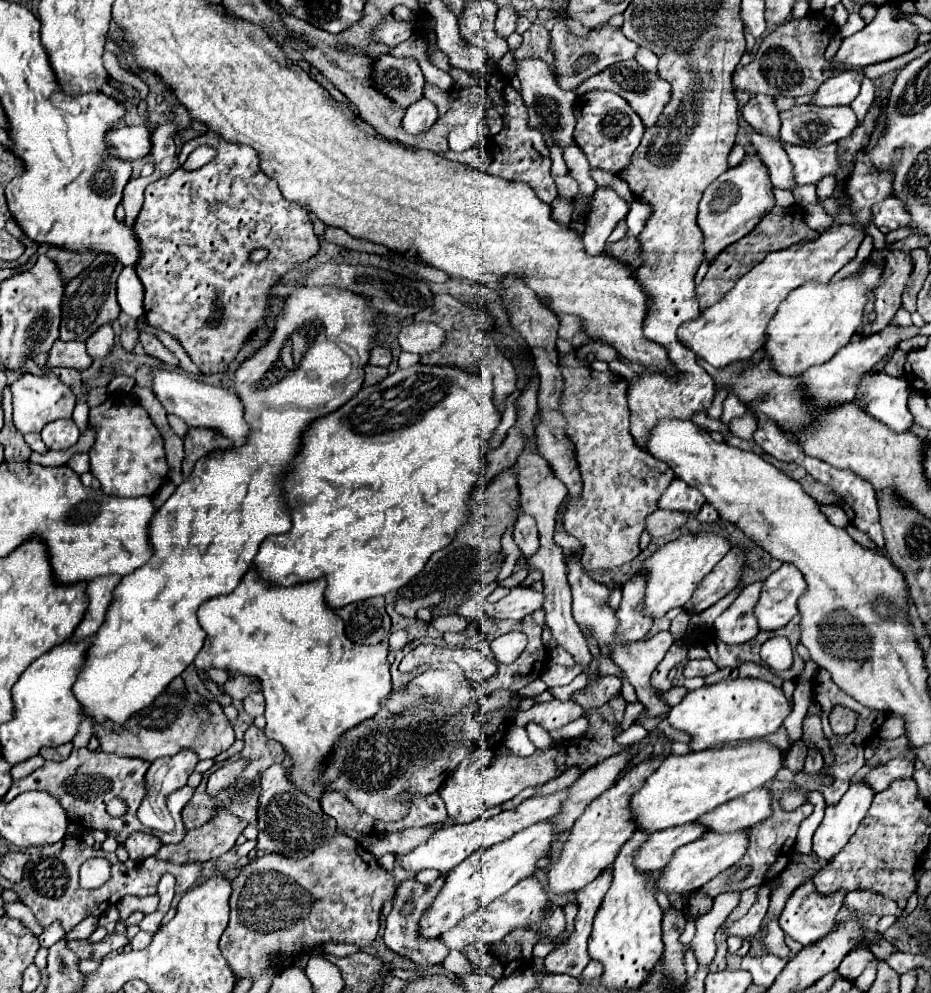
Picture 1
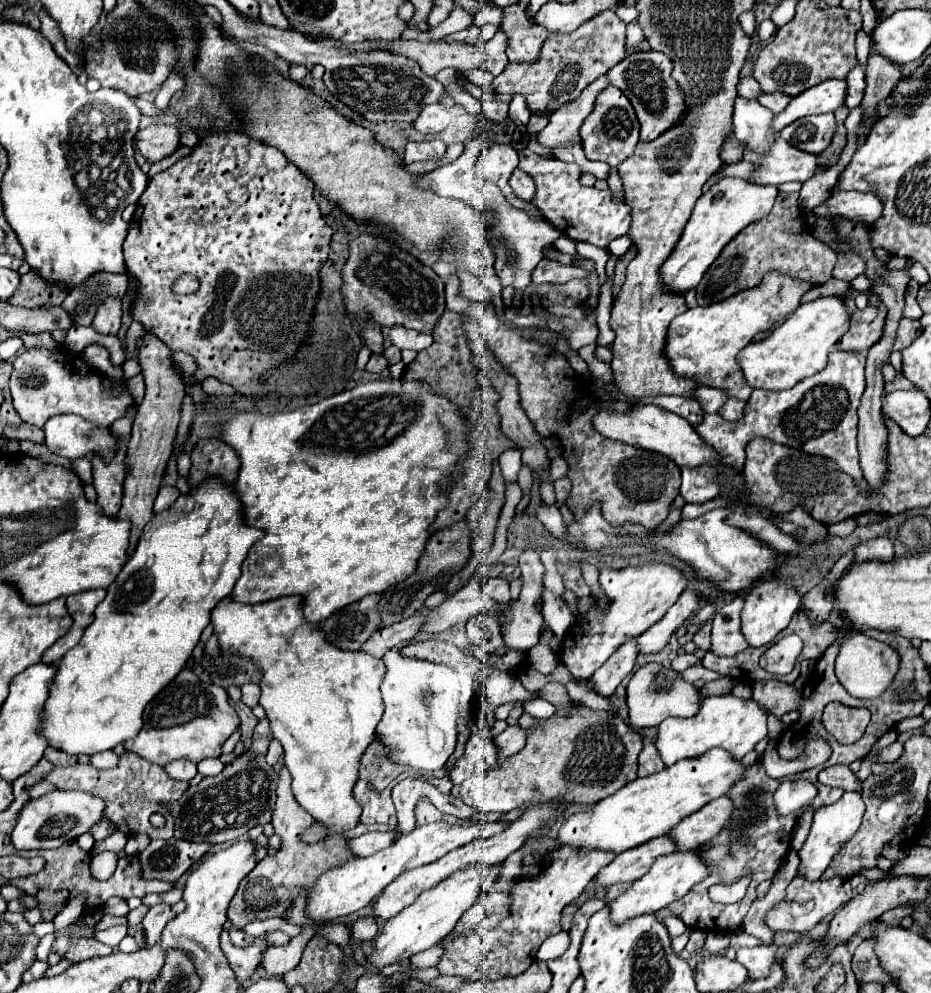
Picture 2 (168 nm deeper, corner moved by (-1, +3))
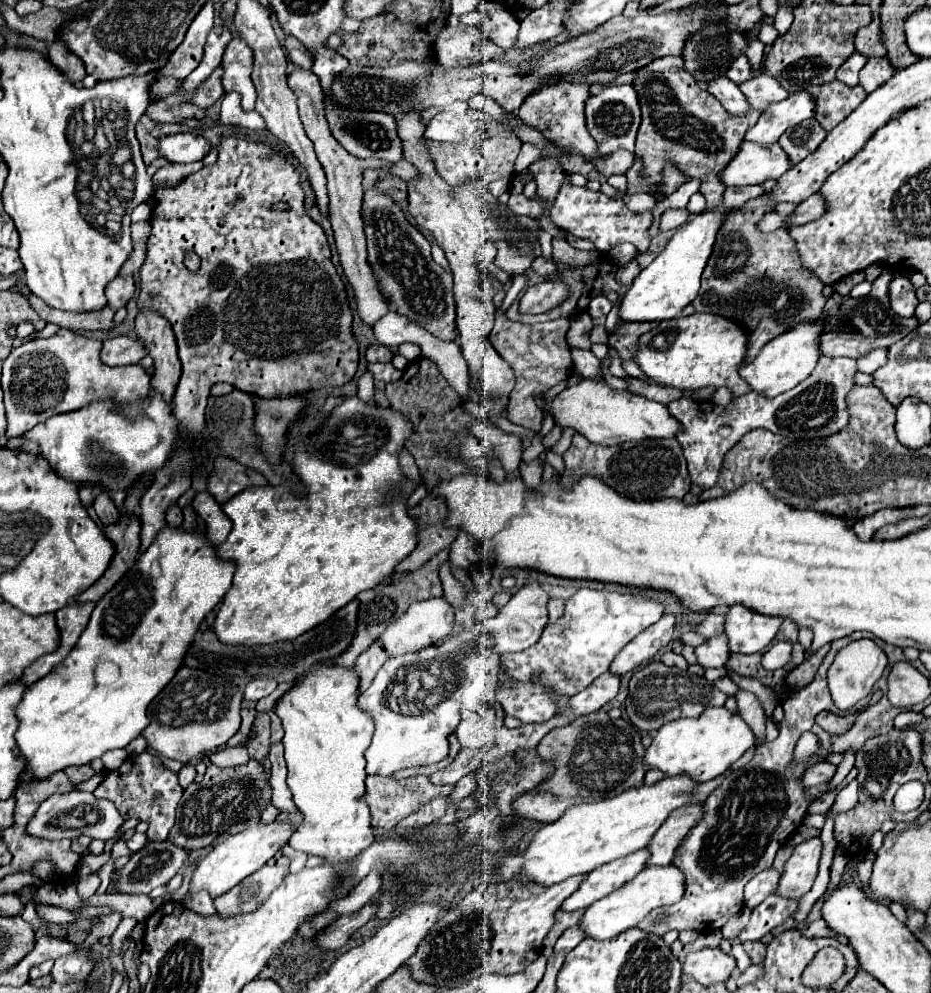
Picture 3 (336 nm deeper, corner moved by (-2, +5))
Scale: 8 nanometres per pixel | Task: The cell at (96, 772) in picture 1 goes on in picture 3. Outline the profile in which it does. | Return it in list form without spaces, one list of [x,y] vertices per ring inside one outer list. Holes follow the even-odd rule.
[[[148,751],[140,753],[140,755],[132,755],[128,757],[120,769],[108,771],[102,779],[102,783],[96,787],[94,795],[102,797],[102,799],[110,799],[118,813],[124,817],[124,821],[136,817],[140,821],[148,823],[148,839],[150,841],[164,841],[168,839],[168,833],[174,825],[174,811],[176,805],[182,797],[182,787],[178,783],[176,773],[172,773],[170,769],[166,769],[160,761],[160,757],[150,755]],[[154,793],[162,793],[162,797],[158,801],[154,801]]]

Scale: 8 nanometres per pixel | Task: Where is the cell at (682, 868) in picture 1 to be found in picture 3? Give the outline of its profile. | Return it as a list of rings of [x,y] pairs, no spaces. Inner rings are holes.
[[[674,865],[646,867],[632,881],[622,885],[618,891],[612,891],[610,895],[602,897],[600,901],[592,903],[586,909],[584,917],[580,919],[580,925],[586,931],[586,937],[594,937],[594,939],[616,937],[618,933],[622,933],[622,931],[626,931],[630,927],[636,927],[652,909],[678,903],[678,899],[682,899],[684,881],[686,881],[686,877]]]

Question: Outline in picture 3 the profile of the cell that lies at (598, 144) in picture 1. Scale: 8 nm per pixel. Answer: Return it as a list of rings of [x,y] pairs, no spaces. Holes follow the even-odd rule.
[[[614,85],[606,87],[600,95],[590,95],[586,99],[586,125],[590,135],[598,143],[598,159],[606,159],[610,153],[618,149],[634,151],[636,133],[640,127],[640,105],[634,87],[630,85]]]

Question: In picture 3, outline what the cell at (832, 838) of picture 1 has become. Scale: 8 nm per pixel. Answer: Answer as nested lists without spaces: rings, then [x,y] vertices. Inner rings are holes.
[[[812,837],[800,843],[786,863],[776,893],[788,899],[800,899],[804,893],[808,893],[818,875],[820,855],[822,855],[820,837]]]

